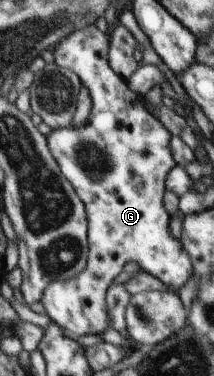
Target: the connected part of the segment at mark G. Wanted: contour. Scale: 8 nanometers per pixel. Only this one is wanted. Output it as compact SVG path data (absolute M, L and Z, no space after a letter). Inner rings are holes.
M96 25L84 27L62 39L53 48L55 63L63 69L75 72L83 85L87 86L92 99L90 116L81 127L60 127L46 136L51 155L56 159L60 172L74 187L84 203L87 214L87 241L89 258L87 268L69 281L51 282L44 291L41 302L47 314L56 324L69 332L71 339L84 334L101 335L112 328L111 318L105 301L108 287L122 272L130 260L138 262L141 270L164 281L174 292L180 290L191 277L193 268L189 254L170 230L171 215L163 205L167 174L177 165L171 148L171 134L148 110L143 95L132 92L129 83L116 74L109 59L109 37Z

